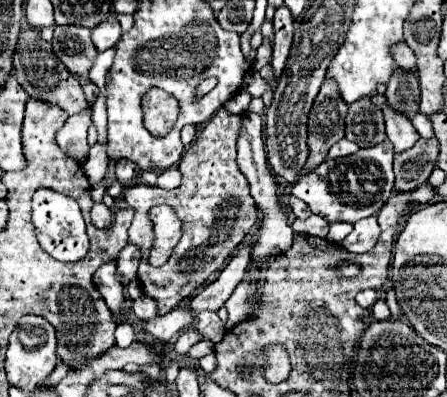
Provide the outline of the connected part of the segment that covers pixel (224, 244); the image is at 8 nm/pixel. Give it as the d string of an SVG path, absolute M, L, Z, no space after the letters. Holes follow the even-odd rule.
M224 107L218 109L218 115L214 115L206 126L202 129L198 139L190 145L190 149L182 155L182 161L178 165L180 173L182 173L182 185L172 189L172 191L164 191L158 187L149 185L132 185L126 189L124 197L128 201L128 205L134 209L134 219L132 225L128 229L130 235L130 243L138 245L142 251L142 261L140 261L140 269L138 269L138 281L144 289L146 295L154 297L158 301L158 315L166 315L168 311L172 311L178 301L182 301L184 297L190 297L196 293L196 289L216 271L220 271L228 259L228 255L242 243L242 239L254 229L254 225L258 223L258 209L256 203L250 195L250 185L246 183L246 177L242 175L242 171L236 165L236 139L238 139L238 131L242 126L242 115L232 115L228 113ZM158 203L164 205L172 205L176 211L180 211L180 219L182 219L182 239L180 243L174 247L174 253L170 255L170 259L166 261L166 265L162 267L152 267L148 263L148 251L152 249L152 221L150 221L150 209Z

